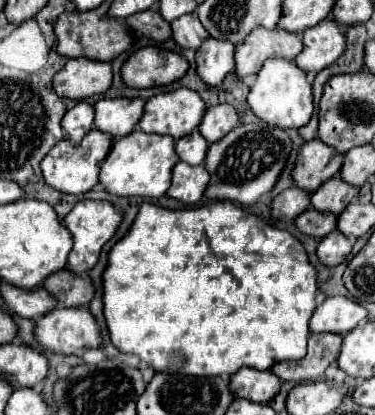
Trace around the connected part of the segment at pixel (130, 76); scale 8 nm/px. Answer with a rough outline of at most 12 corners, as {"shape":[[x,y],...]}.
{"shape":[[158,46],[136,50],[122,66],[130,88],[168,86],[188,62]]}

